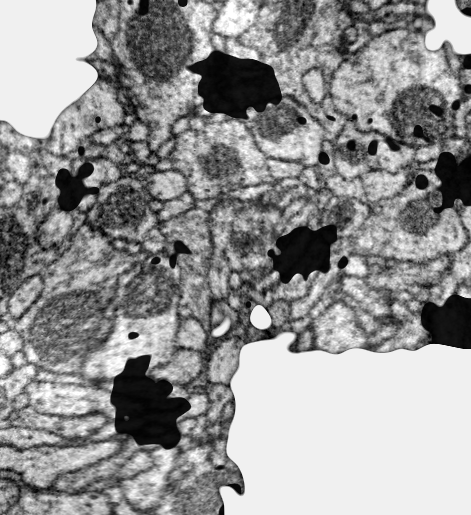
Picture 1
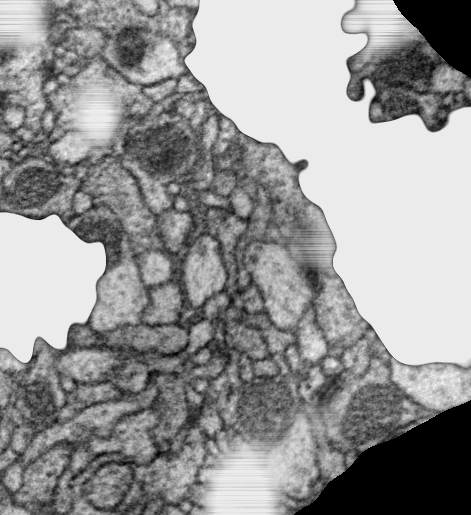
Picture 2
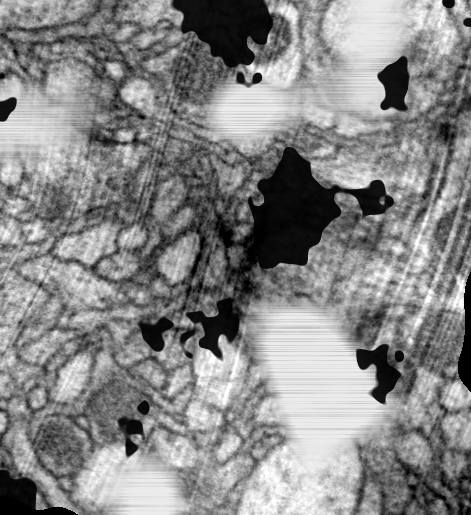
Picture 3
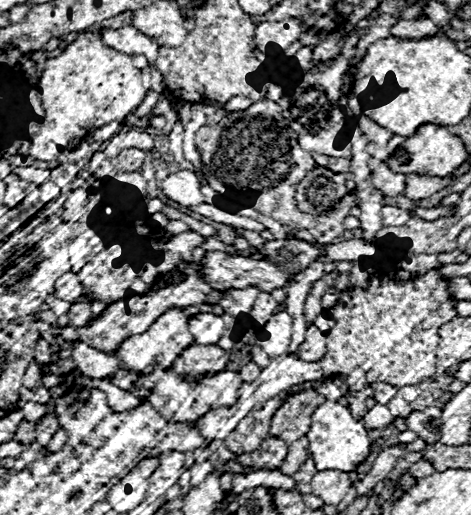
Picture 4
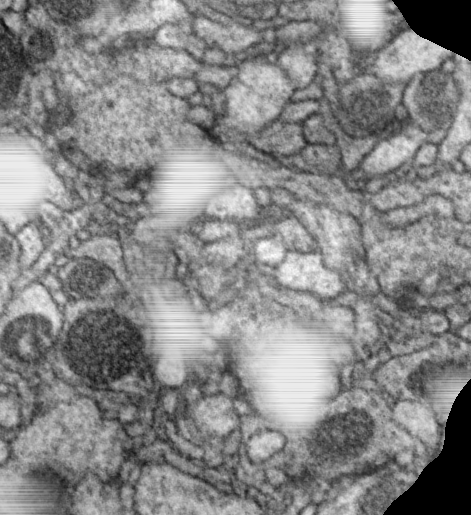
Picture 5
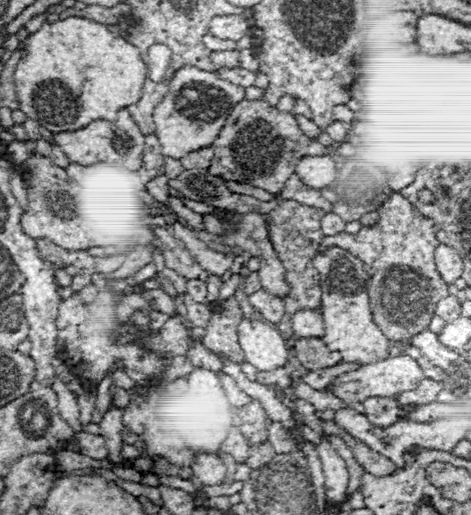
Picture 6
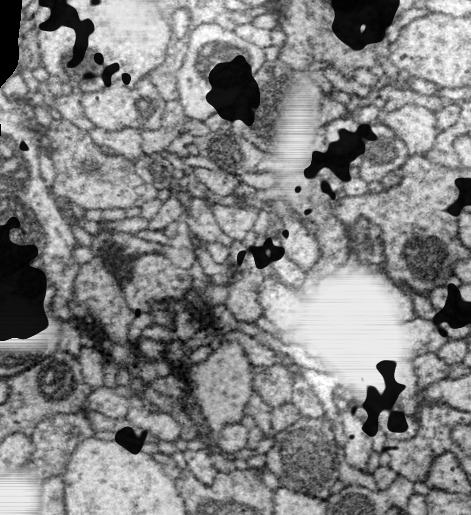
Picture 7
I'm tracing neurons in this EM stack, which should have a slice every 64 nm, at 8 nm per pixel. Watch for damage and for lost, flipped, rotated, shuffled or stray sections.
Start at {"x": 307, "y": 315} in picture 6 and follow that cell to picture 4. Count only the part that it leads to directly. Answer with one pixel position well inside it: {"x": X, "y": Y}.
{"x": 207, "y": 328}

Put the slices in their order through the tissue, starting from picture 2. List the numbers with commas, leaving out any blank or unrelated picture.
2, 1, 6, 7, 3, 5, 4

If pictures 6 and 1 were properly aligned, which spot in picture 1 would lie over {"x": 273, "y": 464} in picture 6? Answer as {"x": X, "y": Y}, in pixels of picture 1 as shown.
{"x": 224, "y": 475}

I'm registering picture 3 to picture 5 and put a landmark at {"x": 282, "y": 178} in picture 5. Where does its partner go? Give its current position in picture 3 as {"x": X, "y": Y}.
{"x": 154, "y": 313}

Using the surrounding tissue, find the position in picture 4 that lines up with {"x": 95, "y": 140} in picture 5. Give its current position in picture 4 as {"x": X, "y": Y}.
{"x": 398, "y": 302}

